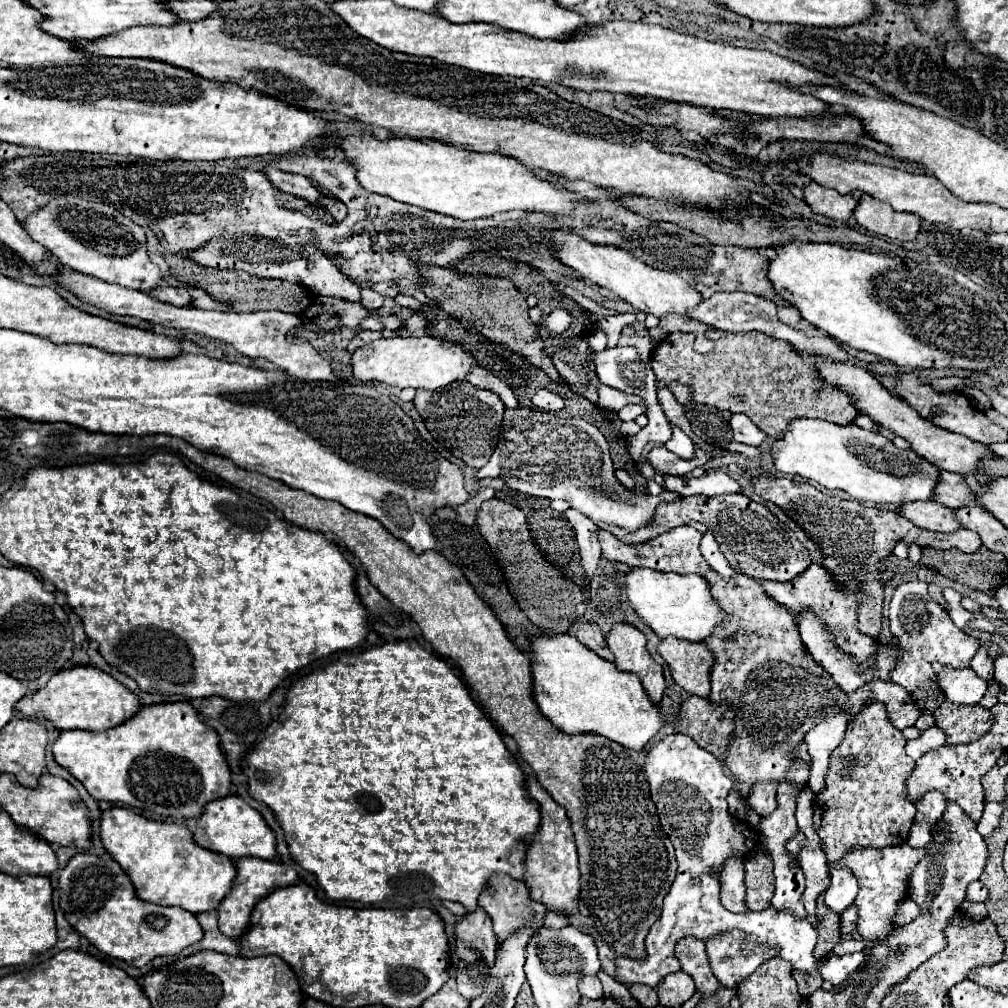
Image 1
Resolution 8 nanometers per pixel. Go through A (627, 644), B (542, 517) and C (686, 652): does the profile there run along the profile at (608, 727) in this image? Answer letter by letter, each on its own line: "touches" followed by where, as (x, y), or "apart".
A: touches (640, 681)
B: touches (553, 634)
C: apart

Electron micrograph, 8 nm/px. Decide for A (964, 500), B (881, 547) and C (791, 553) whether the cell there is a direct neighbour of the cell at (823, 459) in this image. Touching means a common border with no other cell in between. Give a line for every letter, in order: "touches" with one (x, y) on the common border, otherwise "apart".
A: touches (936, 485)
B: touches (863, 502)
C: apart

